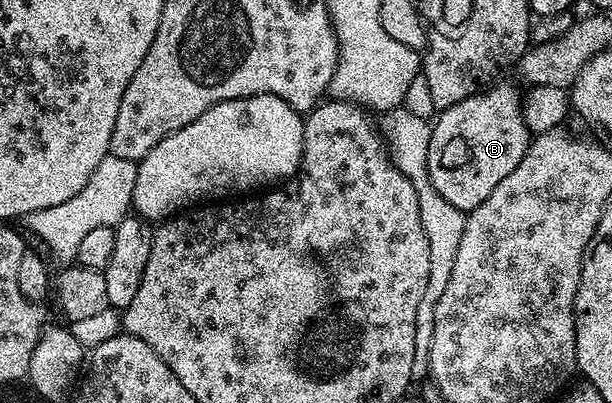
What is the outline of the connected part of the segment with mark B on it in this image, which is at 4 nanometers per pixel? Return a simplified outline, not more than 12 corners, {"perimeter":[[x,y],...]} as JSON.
{"perimeter":[[500,84],[432,125],[430,183],[478,207],[522,163],[521,90]]}

